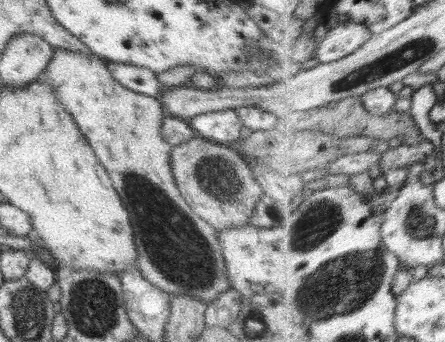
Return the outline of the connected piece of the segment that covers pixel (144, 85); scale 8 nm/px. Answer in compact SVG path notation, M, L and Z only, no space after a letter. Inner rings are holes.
M107 61L107 68L112 77L131 91L158 98L164 86L156 78L157 74L144 67L136 67L126 63Z

